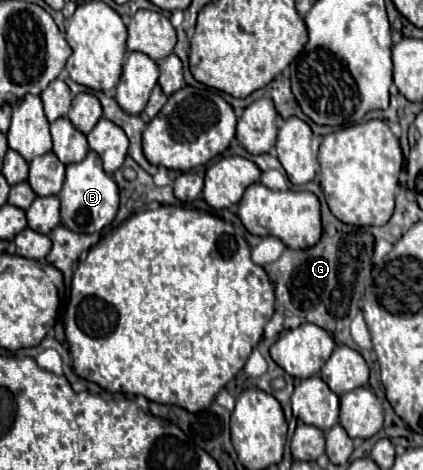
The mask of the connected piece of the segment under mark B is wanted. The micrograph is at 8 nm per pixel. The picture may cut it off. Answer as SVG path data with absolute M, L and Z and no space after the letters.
M89 151L87 157L79 163L67 165L65 183L59 191L61 199L61 221L75 233L99 233L109 225L119 209L119 187L111 175L103 171L101 157L95 151Z

